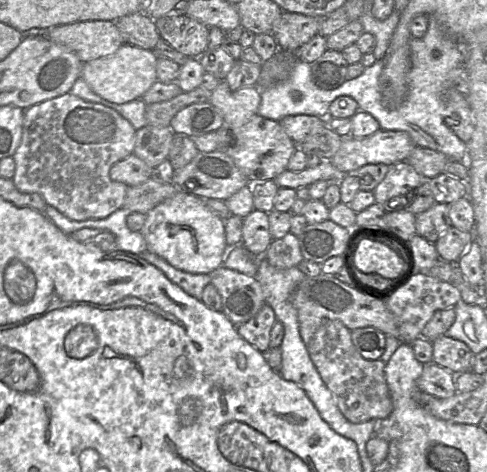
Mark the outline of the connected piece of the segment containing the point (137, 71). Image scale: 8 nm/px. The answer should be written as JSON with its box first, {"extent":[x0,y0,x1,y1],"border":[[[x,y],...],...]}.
{"extent":[80,43,157,104],"border":[[[124,43],[112,55],[83,63],[80,76],[97,95],[110,102],[123,104],[140,99],[157,81],[157,60],[152,50]]]}

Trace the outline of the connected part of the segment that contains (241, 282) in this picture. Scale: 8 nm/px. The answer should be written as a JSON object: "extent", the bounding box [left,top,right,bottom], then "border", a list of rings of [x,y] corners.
{"extent":[208,265,265,326],"border":[[[223,265],[208,275],[221,296],[222,312],[235,326],[250,320],[265,304],[262,288],[255,277]]]}

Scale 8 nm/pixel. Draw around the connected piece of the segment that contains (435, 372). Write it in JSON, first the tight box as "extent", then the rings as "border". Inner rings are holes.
{"extent":[417,362,457,398],"border":[[[433,362],[424,364],[417,385],[420,391],[436,398],[449,398],[457,393],[456,375]]]}

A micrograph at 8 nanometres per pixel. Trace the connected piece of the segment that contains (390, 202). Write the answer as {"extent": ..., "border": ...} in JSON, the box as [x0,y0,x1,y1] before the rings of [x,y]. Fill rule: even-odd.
{"extent":[375,161,426,212],"border":[[[407,161],[388,166],[382,181],[375,187],[375,202],[386,212],[405,210],[411,203],[415,190],[426,182]]]}

